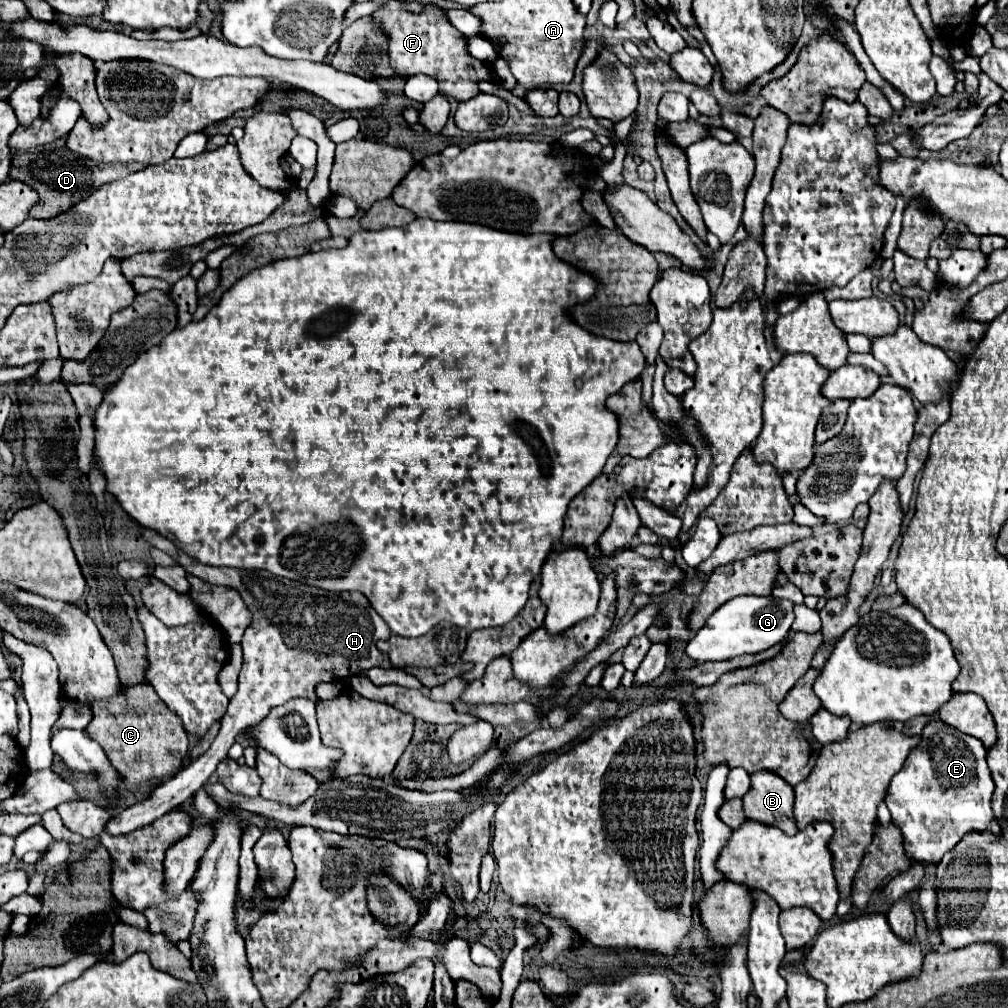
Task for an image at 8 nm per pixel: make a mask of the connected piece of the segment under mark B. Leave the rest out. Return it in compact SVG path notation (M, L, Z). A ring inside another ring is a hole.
M771 771L751 775L751 789L745 793L743 811L747 819L777 825L783 833L795 835L793 821L793 787Z

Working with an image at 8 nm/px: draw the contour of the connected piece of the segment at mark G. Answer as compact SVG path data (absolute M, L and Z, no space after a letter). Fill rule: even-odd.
M743 595L721 605L707 623L697 631L697 635L687 645L687 655L699 663L703 661L725 661L743 653L759 653L765 651L785 639L795 621L793 613L795 603L789 599L775 597L757 597Z

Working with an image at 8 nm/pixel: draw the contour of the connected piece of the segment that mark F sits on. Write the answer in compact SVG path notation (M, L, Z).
M387 1L383 9L373 13L373 25L389 35L391 67L399 75L425 73L433 75L443 95L451 95L457 101L467 101L479 93L477 79L489 77L489 65L467 55L467 43L463 35L447 21L445 13L435 5L427 5L427 11L413 15L401 9L401 1Z

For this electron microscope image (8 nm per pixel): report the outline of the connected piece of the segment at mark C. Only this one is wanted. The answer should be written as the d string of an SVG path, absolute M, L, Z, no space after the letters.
M143 685L121 687L103 703L93 703L93 721L89 723L87 733L99 741L109 761L133 785L143 785L149 779L169 779L169 775L183 765L189 753L189 739L179 715L167 709L163 701Z

